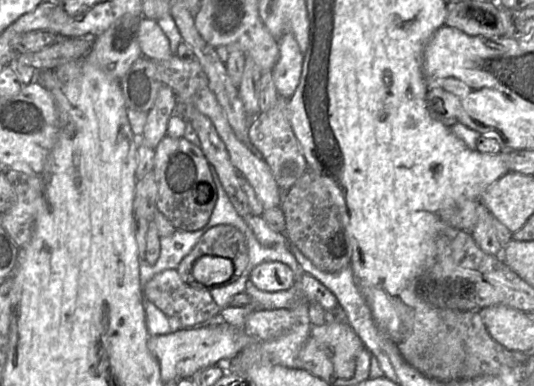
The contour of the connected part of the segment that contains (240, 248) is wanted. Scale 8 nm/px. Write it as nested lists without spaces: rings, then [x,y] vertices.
[[[226,224],[214,226],[205,234],[203,234],[194,248],[182,259],[176,269],[180,278],[191,287],[202,290],[209,290],[210,286],[198,282],[192,273],[195,261],[203,255],[220,256],[232,260],[234,264],[234,273],[231,279],[232,282],[234,282],[243,274],[248,265],[248,247],[246,237],[240,230],[238,230],[234,226]]]

